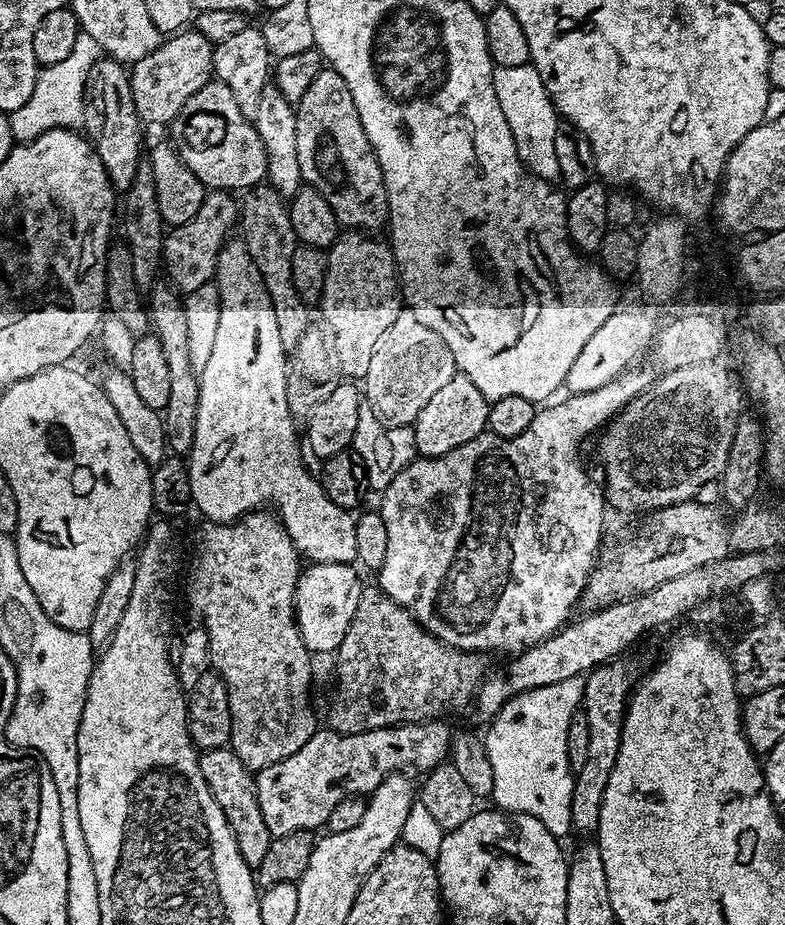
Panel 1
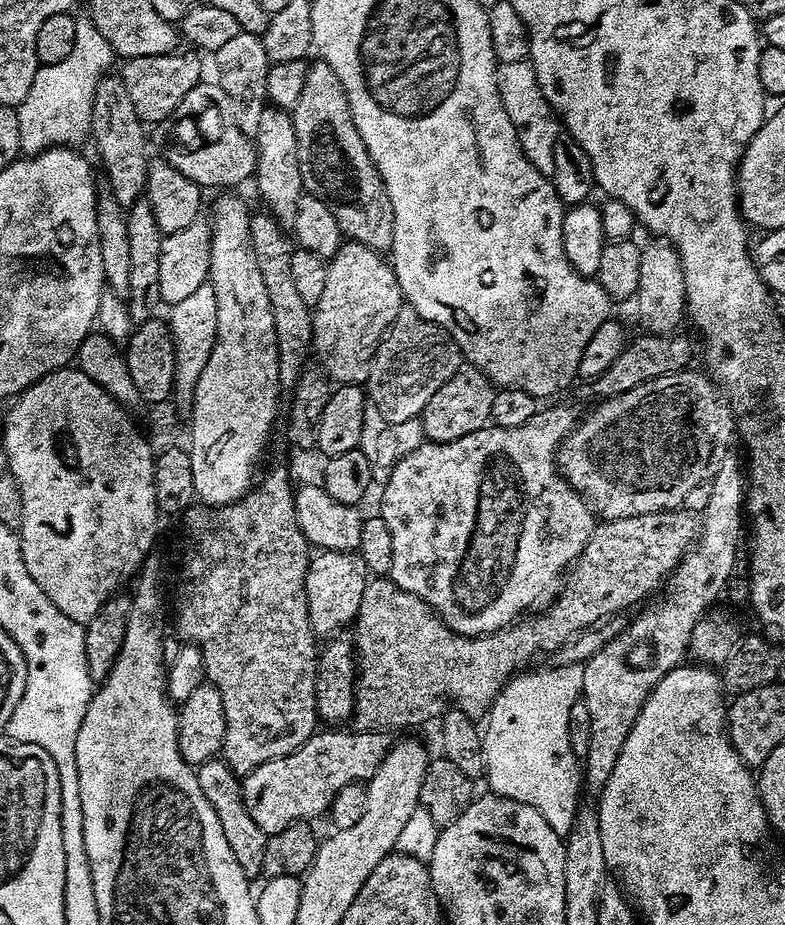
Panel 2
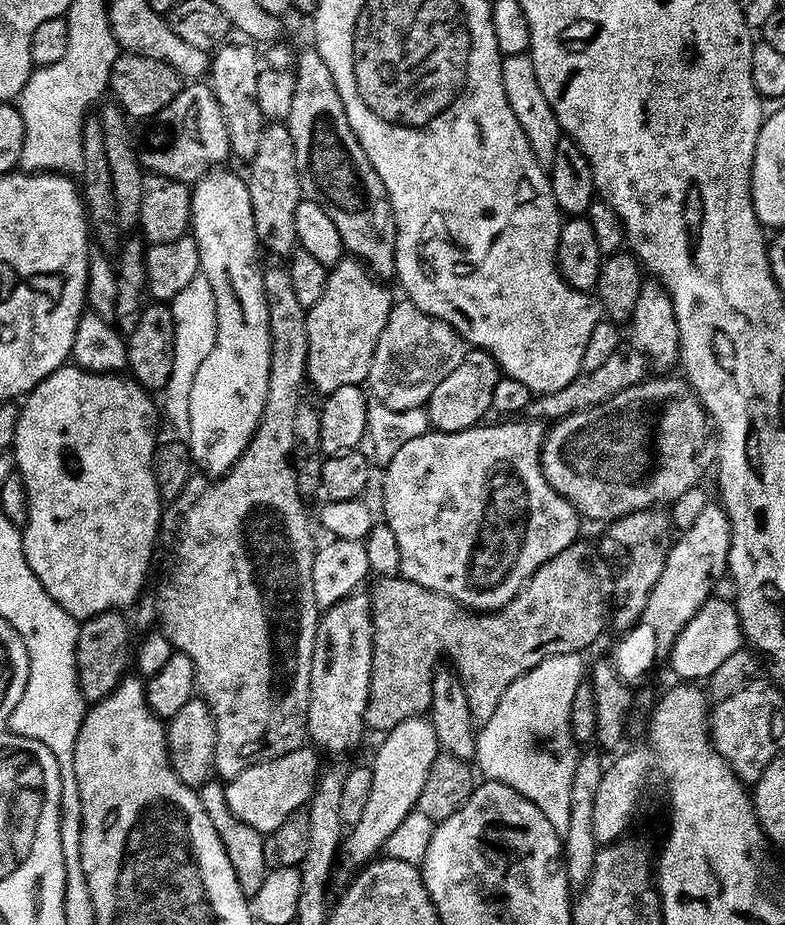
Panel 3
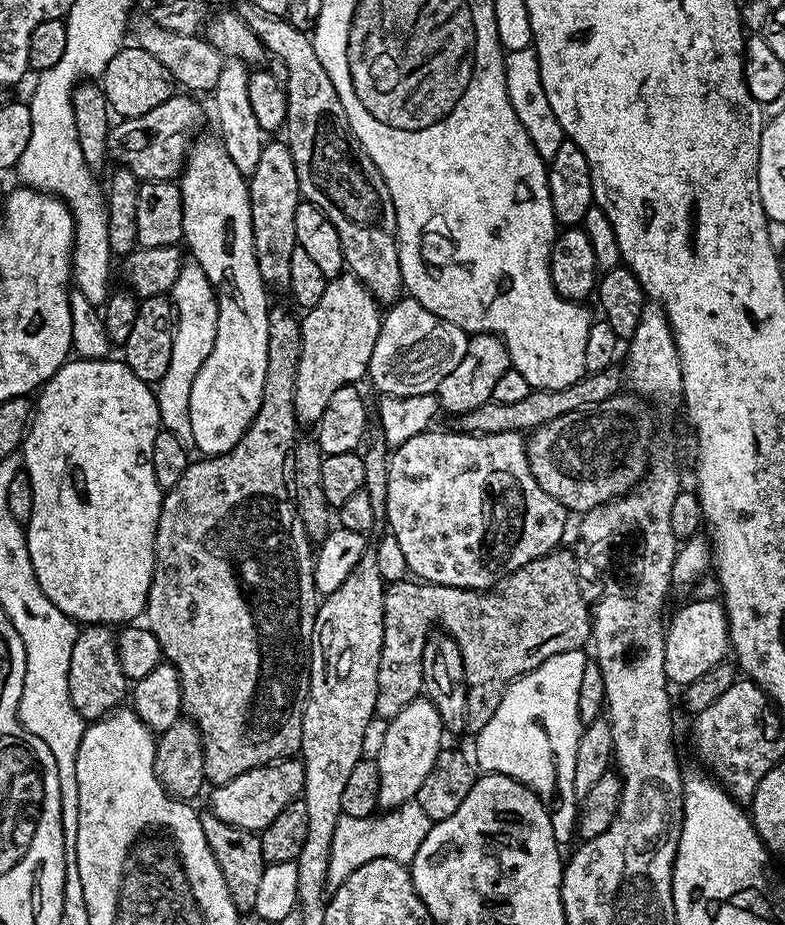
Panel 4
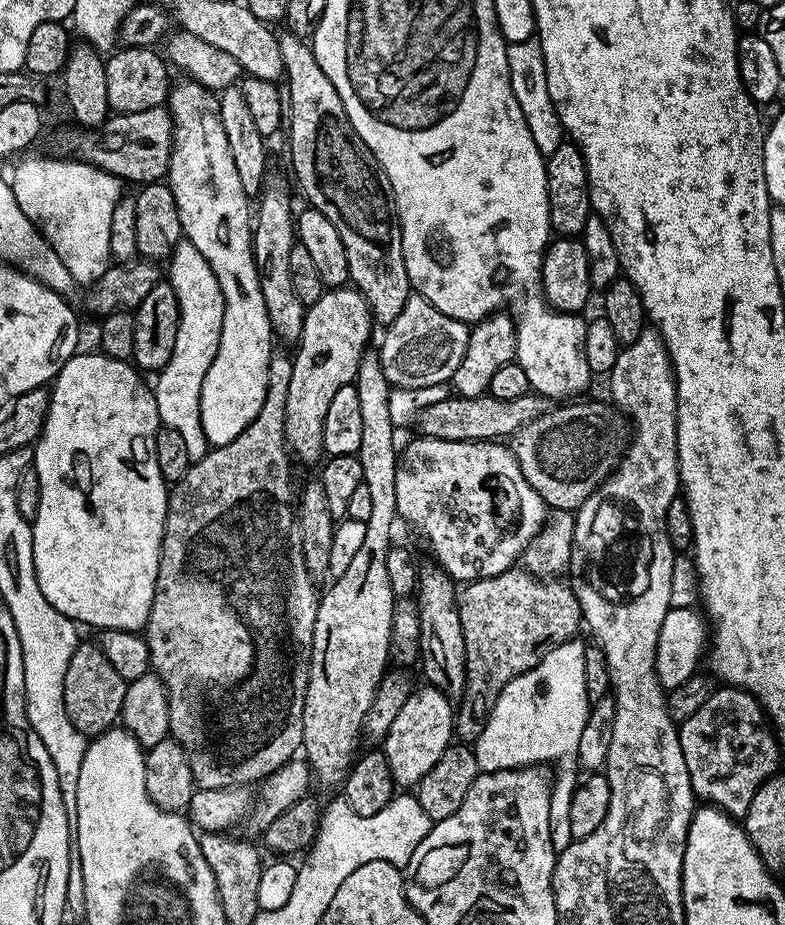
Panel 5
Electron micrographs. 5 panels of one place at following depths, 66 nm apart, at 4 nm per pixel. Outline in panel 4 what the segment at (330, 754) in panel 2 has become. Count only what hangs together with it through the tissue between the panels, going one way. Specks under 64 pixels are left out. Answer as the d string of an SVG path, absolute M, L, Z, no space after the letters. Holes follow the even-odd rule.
M285 758L274 764L263 764L254 770L246 770L246 774L238 774L238 778L230 778L230 782L215 785L211 791L210 810L219 820L259 834L278 818L278 814L282 814L282 810L286 810L286 806L290 806L290 802L301 799L304 762L300 758Z

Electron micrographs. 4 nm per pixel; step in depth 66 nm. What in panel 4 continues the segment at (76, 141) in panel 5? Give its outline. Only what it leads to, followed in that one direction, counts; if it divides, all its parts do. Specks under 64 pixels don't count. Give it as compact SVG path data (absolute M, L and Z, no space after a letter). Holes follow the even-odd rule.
M174 94L162 106L154 106L147 114L130 116L113 123L108 136L108 154L117 165L130 169L140 181L175 181L184 171L188 149L197 135L196 127L204 120L199 99L188 94Z

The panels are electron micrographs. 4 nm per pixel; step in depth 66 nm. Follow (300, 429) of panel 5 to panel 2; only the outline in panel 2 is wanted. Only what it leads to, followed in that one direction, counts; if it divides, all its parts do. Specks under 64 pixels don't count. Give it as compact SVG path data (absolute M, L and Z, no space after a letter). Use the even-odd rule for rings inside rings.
M353 240L341 243L340 249L328 261L326 287L324 287L322 298L318 298L312 314L311 351L314 353L315 359L316 356L320 359L321 366L319 365L319 367L322 369L323 375L337 385L367 385L376 347L380 345L384 331L394 322L401 306L402 297L398 278L394 274L391 263L370 246L362 246Z

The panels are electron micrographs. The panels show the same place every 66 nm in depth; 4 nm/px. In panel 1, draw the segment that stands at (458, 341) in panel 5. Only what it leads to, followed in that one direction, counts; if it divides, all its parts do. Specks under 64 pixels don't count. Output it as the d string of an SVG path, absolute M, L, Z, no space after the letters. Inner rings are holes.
M401 307L398 318L378 338L374 354L370 357L370 370L362 381L362 396L374 410L378 422L387 428L407 428L415 425L418 414L426 402L441 386L446 386L458 374L450 346L425 326L411 308Z

